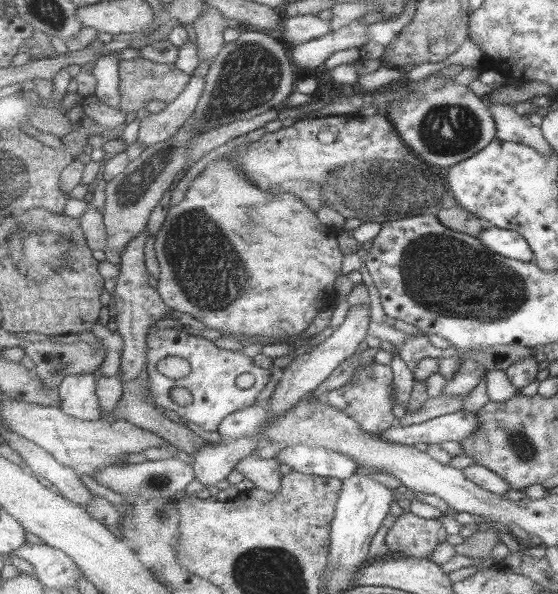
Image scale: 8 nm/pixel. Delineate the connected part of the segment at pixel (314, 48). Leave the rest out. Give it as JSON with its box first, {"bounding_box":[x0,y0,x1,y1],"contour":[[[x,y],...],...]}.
{"bounding_box":[292,20,370,69],"contour":[[[355,20],[321,38],[293,46],[292,59],[300,69],[319,68],[326,64],[332,54],[365,46],[370,40],[370,26]]]}

